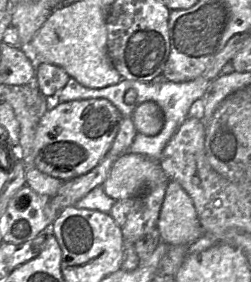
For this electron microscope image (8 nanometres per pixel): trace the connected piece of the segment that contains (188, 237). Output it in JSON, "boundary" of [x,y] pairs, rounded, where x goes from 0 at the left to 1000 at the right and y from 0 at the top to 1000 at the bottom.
{"boundary":[[[669,642],[625,812],[641,855],[681,872],[757,869],[809,833],[765,706],[701,642]]]}

